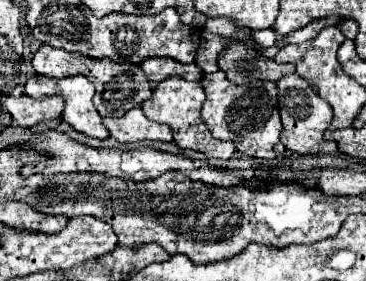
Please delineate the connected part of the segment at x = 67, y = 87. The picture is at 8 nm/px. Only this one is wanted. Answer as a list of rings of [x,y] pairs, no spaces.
[[[37,74],[27,80],[25,94],[31,98],[63,96],[65,98],[63,120],[71,128],[97,140],[109,138],[109,132],[101,124],[101,116],[97,114],[93,105],[95,86],[85,76],[69,76],[69,78],[55,80]]]

